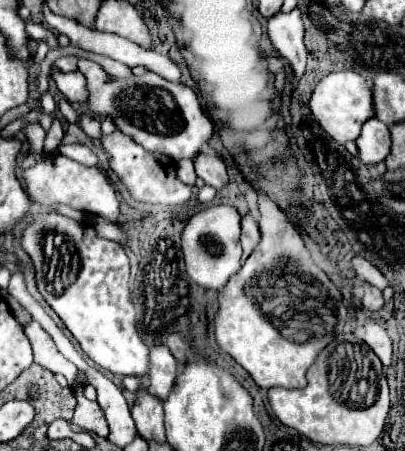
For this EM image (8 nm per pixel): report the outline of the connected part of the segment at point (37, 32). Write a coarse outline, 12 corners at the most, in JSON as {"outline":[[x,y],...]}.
{"outline":[[30,21],[26,30],[30,38],[40,41],[48,40],[51,49],[59,48],[58,40],[41,24]]}

